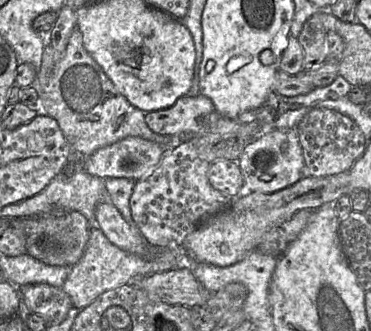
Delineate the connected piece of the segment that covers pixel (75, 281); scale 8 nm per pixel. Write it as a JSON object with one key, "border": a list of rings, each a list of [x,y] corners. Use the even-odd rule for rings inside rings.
{"border":[[[88,219],[87,221],[91,229],[85,252],[78,264],[71,268],[71,271],[62,286],[64,292],[66,292],[71,299],[72,307],[83,309],[94,302],[104,292],[126,285],[134,279],[146,277],[155,273],[179,270],[177,268],[177,251],[171,248],[154,249],[154,253],[150,253],[150,257],[141,257],[115,246],[108,240],[99,227],[94,227]]]}

